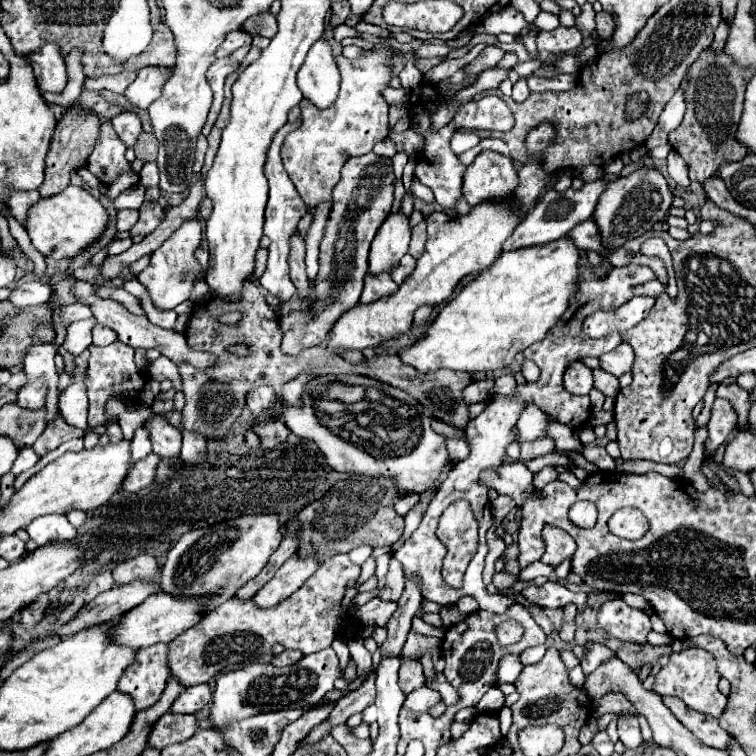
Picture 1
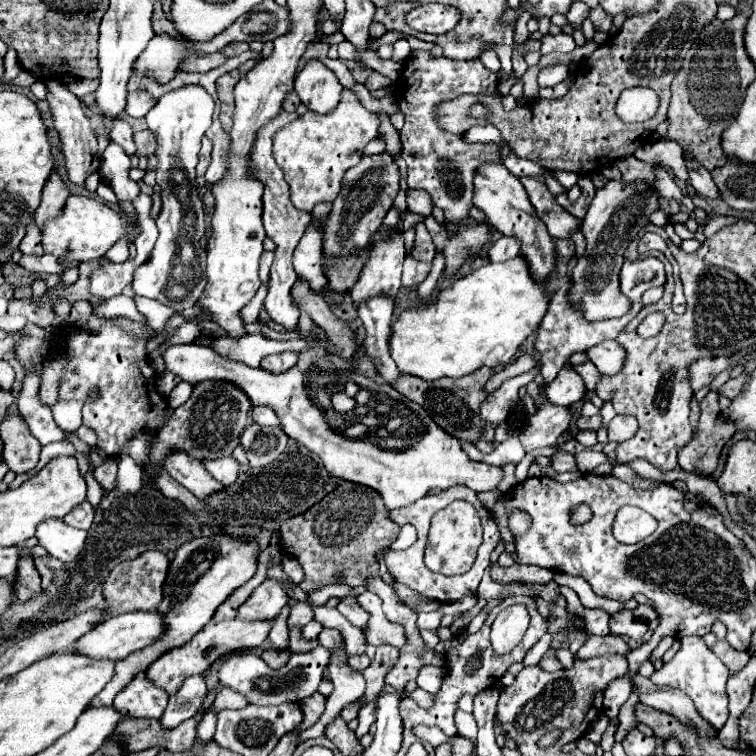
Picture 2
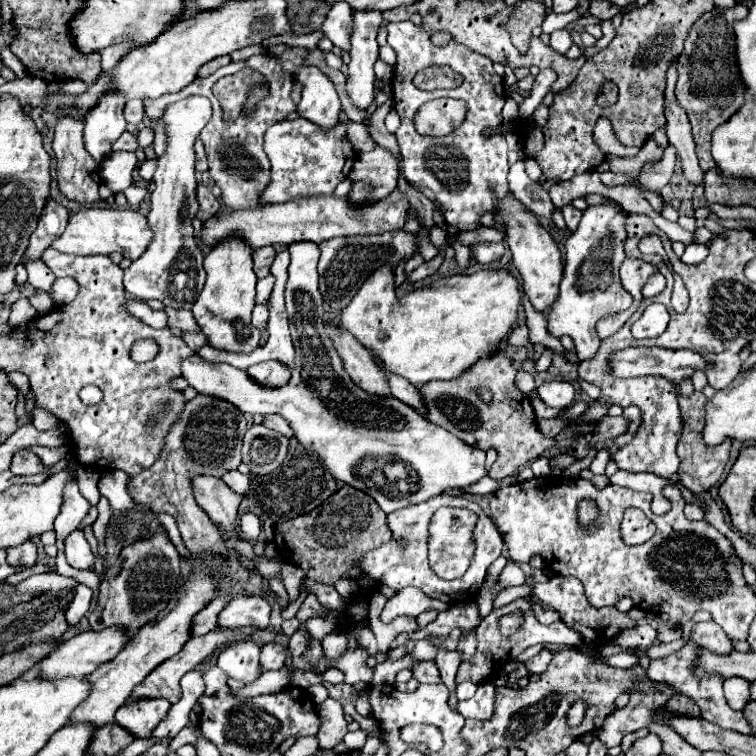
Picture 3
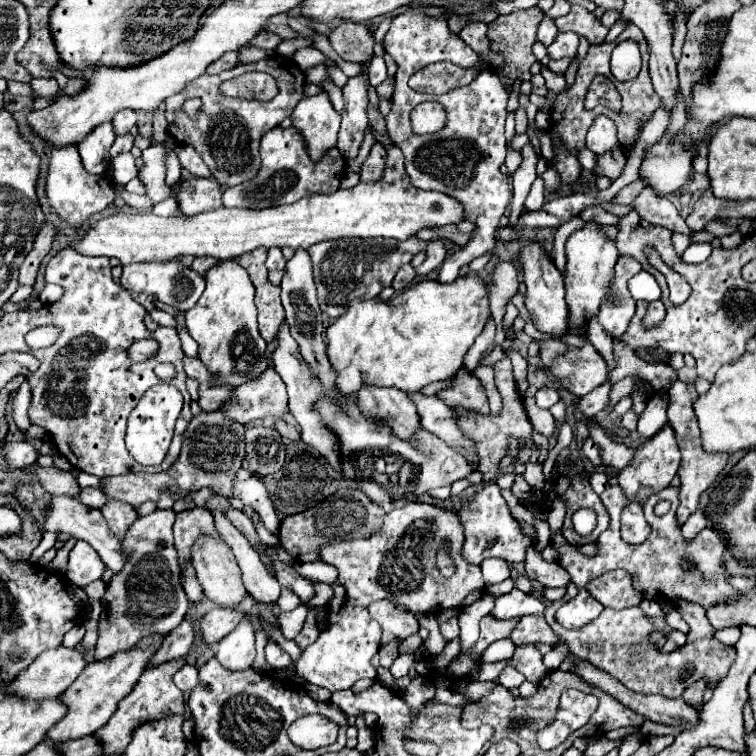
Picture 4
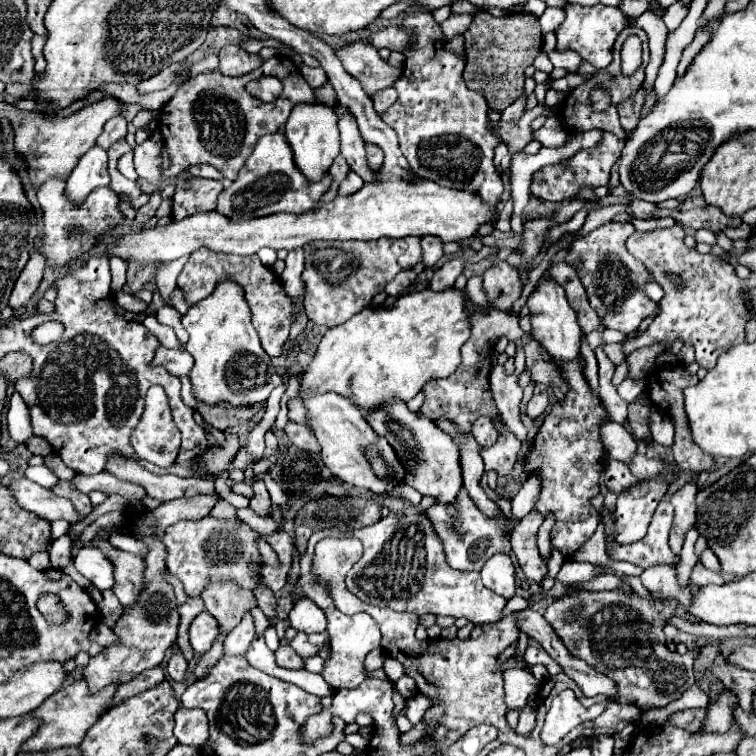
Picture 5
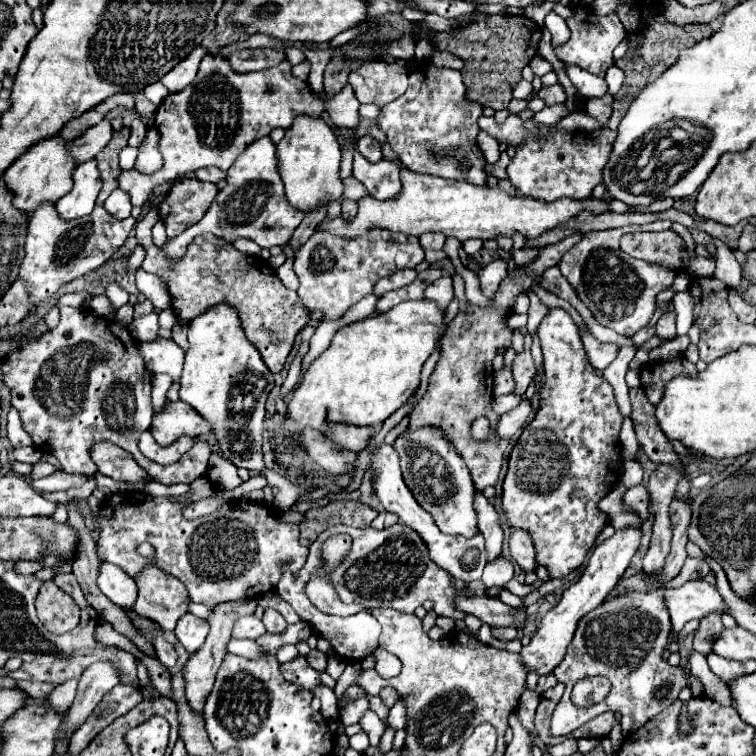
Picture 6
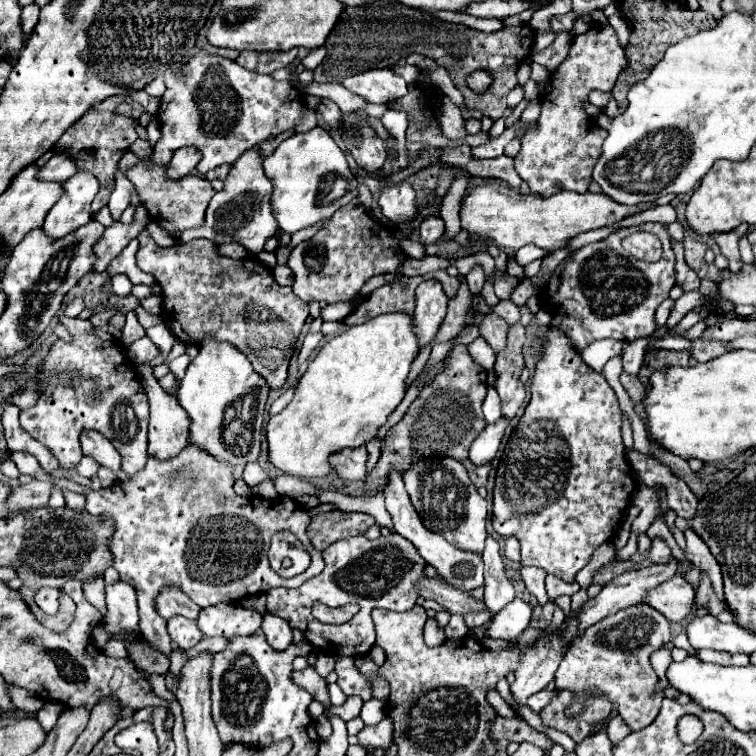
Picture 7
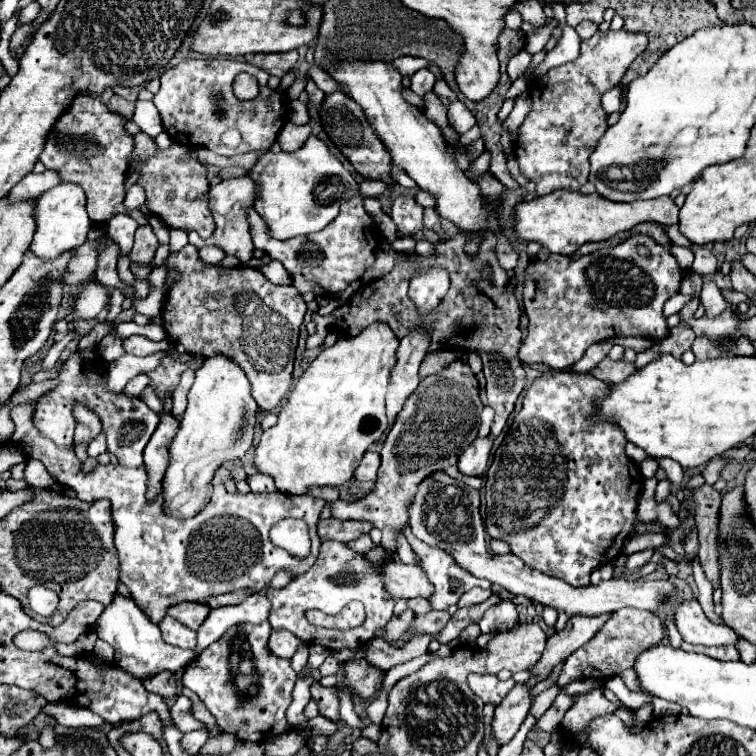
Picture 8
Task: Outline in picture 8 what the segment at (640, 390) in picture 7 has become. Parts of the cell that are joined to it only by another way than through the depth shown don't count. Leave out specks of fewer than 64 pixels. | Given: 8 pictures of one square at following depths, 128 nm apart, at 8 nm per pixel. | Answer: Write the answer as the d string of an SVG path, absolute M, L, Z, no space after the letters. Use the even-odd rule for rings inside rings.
M606 356L594 370L592 376L604 382L624 382L624 378L628 378L632 372L636 370L634 362L628 360L612 360L610 356Z

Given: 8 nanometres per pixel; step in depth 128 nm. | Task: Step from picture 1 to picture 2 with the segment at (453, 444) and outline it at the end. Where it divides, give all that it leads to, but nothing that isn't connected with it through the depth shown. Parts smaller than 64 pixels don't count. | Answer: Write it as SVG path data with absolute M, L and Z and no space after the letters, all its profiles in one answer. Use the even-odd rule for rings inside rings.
M512 437L500 443L490 454L480 452L474 444L464 444L464 450L472 460L484 462L493 466L502 466L506 463L519 463L526 455L518 437Z

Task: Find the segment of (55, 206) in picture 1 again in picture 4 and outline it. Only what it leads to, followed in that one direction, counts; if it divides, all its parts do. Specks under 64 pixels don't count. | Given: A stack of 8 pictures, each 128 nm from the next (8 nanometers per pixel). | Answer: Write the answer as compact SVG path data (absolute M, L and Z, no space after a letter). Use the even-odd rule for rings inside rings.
M368 104L368 128L376 142L386 148L386 168L380 180L360 182L354 188L340 188L334 194L306 196L290 206L276 206L266 210L218 208L210 212L188 216L160 218L150 214L116 212L102 218L86 236L74 244L86 256L116 256L122 264L130 262L164 262L180 256L214 256L220 260L236 258L256 248L310 248L310 244L338 238L396 238L406 240L422 228L440 228L464 222L464 206L442 194L420 190L410 184L404 170L402 150L394 144L386 130L386 120L374 104Z

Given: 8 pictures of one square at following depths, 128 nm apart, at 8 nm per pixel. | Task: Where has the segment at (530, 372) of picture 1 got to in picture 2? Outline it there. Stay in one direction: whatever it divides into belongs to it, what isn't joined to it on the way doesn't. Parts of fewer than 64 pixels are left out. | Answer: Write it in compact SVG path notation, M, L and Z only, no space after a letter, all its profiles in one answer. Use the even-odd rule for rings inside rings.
M542 392L542 398L544 398L542 408L534 416L530 416L528 426L520 430L520 442L526 448L526 452L554 446L558 436L568 430L568 424L572 420L572 414L568 408L558 408L548 404L544 392Z

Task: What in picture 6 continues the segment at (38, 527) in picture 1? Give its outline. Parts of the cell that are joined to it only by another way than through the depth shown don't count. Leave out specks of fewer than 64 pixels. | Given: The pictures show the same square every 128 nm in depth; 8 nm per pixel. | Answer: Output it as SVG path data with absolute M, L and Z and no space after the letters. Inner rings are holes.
M102 562L98 586L114 604L118 604L124 610L132 610L136 596L138 596L136 582L126 572L120 572L120 568L116 568L116 564Z

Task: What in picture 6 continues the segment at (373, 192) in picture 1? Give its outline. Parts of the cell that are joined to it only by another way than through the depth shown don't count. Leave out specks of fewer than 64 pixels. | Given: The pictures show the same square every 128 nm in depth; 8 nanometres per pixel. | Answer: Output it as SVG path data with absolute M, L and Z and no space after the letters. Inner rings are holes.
M360 136L356 142L356 148L368 162L378 162L382 158L382 146L372 136ZM178 400L164 404L164 408L154 414L150 432L160 446L170 446L180 436L194 438L208 434L208 422L194 408L188 408L188 404ZM330 422L324 424L324 435L356 453L365 449L373 437L368 427Z

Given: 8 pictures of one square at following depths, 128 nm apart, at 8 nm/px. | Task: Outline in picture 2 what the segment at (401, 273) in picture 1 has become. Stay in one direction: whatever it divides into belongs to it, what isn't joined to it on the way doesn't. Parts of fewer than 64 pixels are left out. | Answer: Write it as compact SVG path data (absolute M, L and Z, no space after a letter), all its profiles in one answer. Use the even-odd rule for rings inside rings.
M406 256L404 272L402 272L402 286L406 288L418 286L420 282L426 280L426 276L430 274L430 268L432 268L430 262L420 262L420 260L414 260L412 256Z

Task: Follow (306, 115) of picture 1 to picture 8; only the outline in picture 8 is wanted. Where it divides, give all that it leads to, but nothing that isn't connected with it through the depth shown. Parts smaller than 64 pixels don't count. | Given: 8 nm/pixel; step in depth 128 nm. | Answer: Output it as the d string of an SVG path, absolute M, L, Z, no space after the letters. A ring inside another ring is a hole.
M250 176L228 178L228 180L222 180L216 186L210 186L208 206L210 206L210 212L214 216L216 230L214 230L214 234L208 240L202 240L198 234L188 234L190 236L190 242L196 248L202 248L202 246L218 246L226 254L236 256L240 262L252 260L254 244L252 244L252 238L250 238L250 226L248 226L248 220L246 220L246 208L252 206L252 200L254 198L256 198L256 194L254 194L254 184L252 184L252 178Z

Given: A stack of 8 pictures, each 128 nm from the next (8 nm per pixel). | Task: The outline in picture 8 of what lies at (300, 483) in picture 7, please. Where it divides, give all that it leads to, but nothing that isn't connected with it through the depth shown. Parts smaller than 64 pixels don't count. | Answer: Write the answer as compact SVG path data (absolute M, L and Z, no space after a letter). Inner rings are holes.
M326 486L326 488L312 488L310 490L312 496L318 496L318 498L324 498L328 502L334 502L340 498L340 490L338 488L332 488L332 486Z

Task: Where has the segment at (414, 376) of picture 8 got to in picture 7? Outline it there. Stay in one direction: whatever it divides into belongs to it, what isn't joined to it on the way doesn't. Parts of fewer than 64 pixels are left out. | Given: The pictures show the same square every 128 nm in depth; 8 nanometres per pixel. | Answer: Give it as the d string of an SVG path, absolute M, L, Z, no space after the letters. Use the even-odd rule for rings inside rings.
M426 280L416 288L416 312L412 314L412 324L418 336L418 352L434 340L446 316L446 306L448 298L438 280Z

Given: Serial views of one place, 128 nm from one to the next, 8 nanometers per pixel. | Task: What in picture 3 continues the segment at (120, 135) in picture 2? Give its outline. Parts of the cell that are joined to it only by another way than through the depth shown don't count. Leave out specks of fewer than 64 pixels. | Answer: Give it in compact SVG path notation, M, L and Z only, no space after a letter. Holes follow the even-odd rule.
M128 130L116 140L116 144L112 146L114 150L130 150L130 152L134 152L136 148L138 148L138 142L136 142L136 136L134 134L130 134Z

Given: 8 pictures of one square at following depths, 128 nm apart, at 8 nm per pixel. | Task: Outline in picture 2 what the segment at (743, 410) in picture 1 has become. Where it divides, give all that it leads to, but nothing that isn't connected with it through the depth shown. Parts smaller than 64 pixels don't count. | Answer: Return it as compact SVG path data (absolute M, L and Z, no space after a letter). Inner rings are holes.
M742 373L737 378L729 379L724 385L721 386L718 391L719 394L732 400L733 398L738 396L738 394L740 394L746 382L745 380L747 379L747 376L748 375L746 373Z

